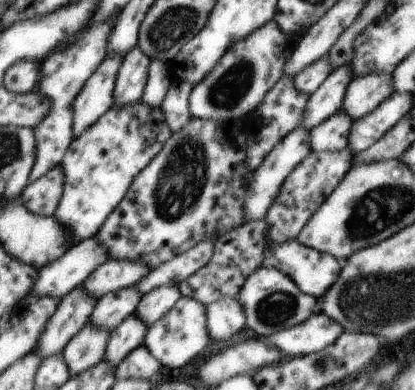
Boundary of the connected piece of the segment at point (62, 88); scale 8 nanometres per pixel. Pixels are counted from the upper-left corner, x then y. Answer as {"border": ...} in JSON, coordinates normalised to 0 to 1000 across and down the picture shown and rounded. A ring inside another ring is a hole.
{"border":[[[270,44],[255,59],[229,64],[224,72],[217,67],[210,69],[200,85],[190,85],[193,95],[188,105],[171,123],[133,131],[99,159],[99,203],[89,233],[108,251],[125,256],[125,272],[118,292],[82,331],[87,349],[87,413],[72,456],[77,467],[101,459],[118,438],[133,433],[133,428],[145,428],[154,415],[157,397],[164,395],[166,377],[173,377],[173,369],[181,364],[183,351],[178,346],[176,321],[183,256],[202,228],[202,221],[214,210],[214,203],[241,177],[243,162],[251,162],[255,151],[263,90],[277,51],[280,44]]]}

